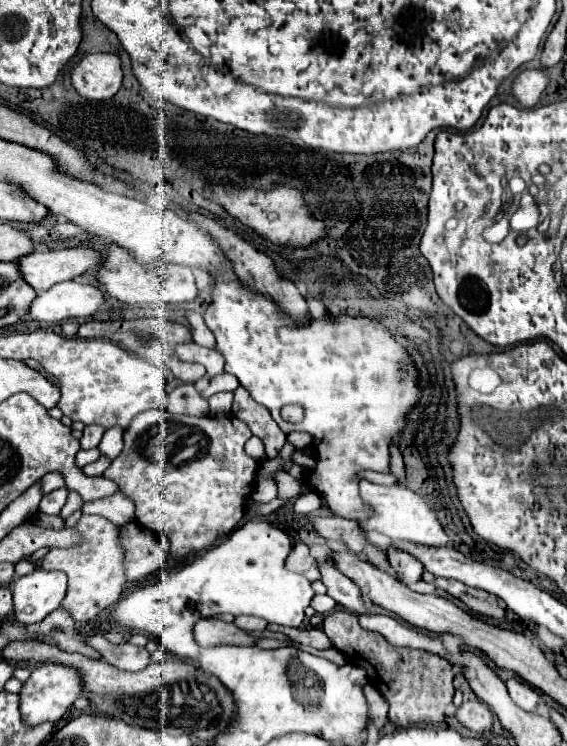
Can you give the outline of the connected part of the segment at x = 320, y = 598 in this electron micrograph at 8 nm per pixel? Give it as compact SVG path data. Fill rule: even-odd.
M315 595L313 601L311 601L311 607L313 607L317 613L327 615L327 613L331 613L331 611L337 607L337 603L335 603L331 597L327 597L327 595Z

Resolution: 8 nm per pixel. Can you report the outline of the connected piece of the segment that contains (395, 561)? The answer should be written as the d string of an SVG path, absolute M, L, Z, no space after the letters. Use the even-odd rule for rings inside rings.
M387 547L387 557L393 565L395 571L399 571L403 575L403 583L413 587L419 579L421 579L421 573L423 573L423 563L419 563L409 551L403 551L403 549L397 549L397 547Z

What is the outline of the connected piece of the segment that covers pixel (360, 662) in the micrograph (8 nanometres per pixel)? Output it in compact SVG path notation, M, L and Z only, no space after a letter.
M333 611L323 621L323 631L353 665L367 671L367 679L389 703L389 721L397 727L407 725L439 725L445 719L445 709L453 699L453 665L437 655L415 649L393 647L379 637L359 627L357 615L351 611Z

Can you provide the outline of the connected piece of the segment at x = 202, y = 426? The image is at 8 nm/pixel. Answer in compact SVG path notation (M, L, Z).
M165 409L139 413L123 433L125 447L113 459L105 477L119 485L119 491L135 501L137 521L163 535L173 555L185 557L211 547L219 537L227 537L245 517L245 503L255 487L259 463L245 453L245 443L253 437L249 425L239 417L191 417L173 415Z

